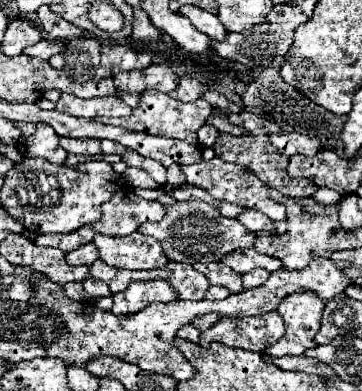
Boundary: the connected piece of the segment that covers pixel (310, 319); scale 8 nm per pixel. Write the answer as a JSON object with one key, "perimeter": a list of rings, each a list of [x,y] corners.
{"perimeter":[[[295,292],[287,296],[277,312],[285,322],[285,334],[271,346],[265,348],[265,356],[279,358],[279,356],[299,356],[307,348],[313,348],[313,336],[319,330],[323,302],[313,292]]]}

